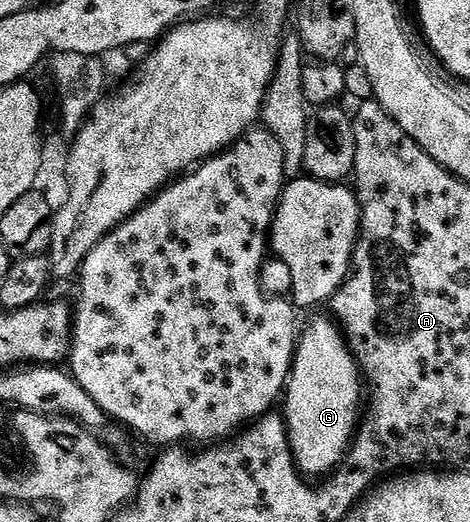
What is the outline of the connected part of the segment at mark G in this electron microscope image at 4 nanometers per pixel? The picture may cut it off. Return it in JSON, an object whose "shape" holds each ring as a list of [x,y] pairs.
{"shape":[[[326,318],[313,320],[304,331],[302,328],[297,339],[295,361],[291,365],[291,378],[285,388],[284,407],[281,407],[295,466],[307,477],[330,476],[346,459],[365,403],[365,380],[359,362],[355,360],[338,322]]]}

